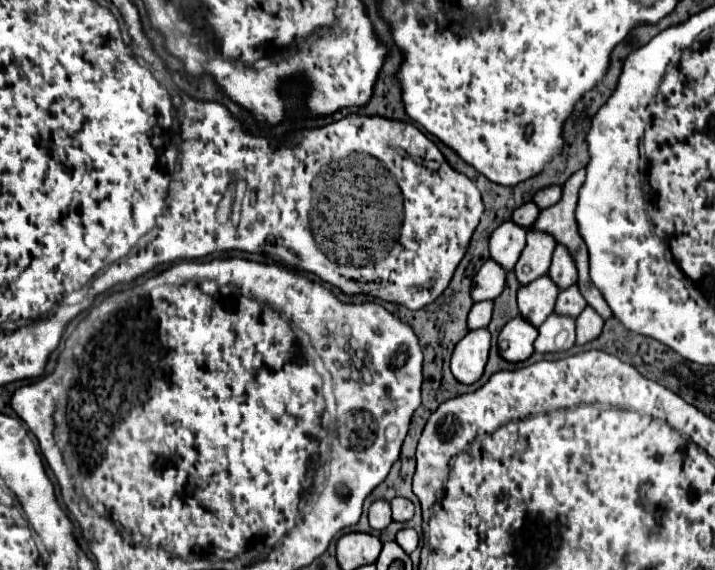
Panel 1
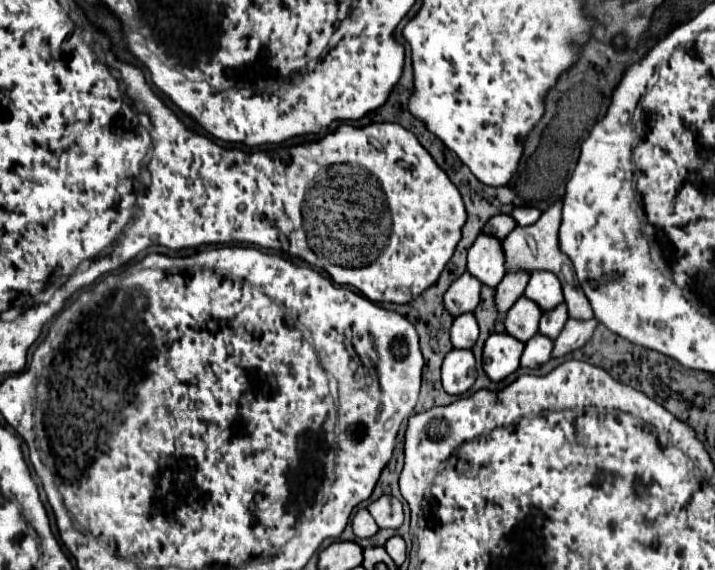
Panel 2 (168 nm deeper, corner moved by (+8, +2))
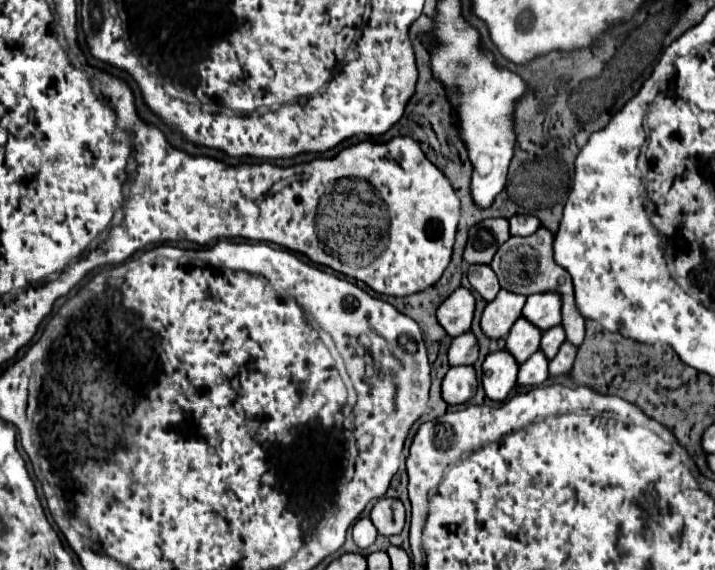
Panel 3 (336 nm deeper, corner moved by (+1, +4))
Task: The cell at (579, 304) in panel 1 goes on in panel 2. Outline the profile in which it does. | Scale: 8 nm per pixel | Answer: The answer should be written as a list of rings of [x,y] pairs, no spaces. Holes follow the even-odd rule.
[[[562,302],[554,310],[542,314],[542,318],[540,318],[540,332],[548,332],[548,334],[552,334],[552,338],[556,338],[560,334],[560,330],[562,330],[566,320],[568,320],[568,310],[566,310],[566,306]]]

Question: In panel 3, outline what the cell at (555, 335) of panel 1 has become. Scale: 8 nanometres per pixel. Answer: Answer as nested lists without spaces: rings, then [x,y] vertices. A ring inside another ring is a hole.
[[[535,352],[525,364],[519,366],[519,376],[517,376],[517,384],[519,386],[539,386],[547,380],[547,360],[543,356],[543,352]]]

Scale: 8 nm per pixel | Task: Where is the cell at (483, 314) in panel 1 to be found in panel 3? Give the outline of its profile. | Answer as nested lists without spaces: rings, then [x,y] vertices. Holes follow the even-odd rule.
[[[467,332],[465,336],[457,336],[453,338],[453,344],[447,352],[449,366],[473,366],[477,360],[477,354],[479,354],[477,340],[471,332]]]

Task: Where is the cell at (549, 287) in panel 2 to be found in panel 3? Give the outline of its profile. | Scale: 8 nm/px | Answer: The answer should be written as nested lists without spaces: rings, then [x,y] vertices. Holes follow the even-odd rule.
[[[529,296],[523,308],[523,318],[541,332],[547,332],[549,328],[561,324],[561,304],[557,296]]]

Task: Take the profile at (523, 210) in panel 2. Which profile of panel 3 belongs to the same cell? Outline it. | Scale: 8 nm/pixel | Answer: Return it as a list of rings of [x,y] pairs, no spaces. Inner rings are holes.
[[[517,214],[509,220],[509,232],[511,236],[531,236],[539,230],[539,220],[529,214]]]

